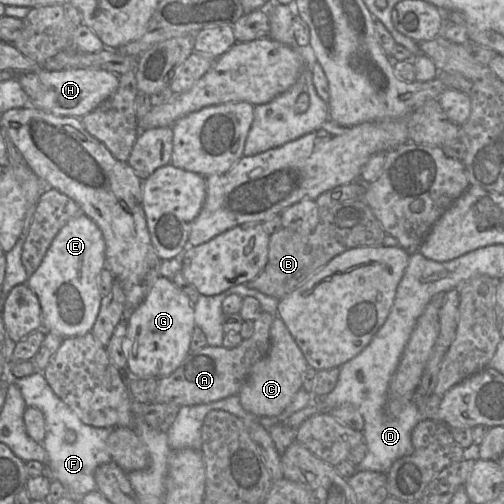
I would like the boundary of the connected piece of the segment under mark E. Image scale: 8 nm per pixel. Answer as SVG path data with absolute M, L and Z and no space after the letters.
M84 213L69 220L52 240L39 267L25 282L39 300L41 329L62 338L91 332L102 300L98 277L105 266L105 241L97 224Z

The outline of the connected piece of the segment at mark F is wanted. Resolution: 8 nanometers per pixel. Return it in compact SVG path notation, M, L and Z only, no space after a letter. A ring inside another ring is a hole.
M35 372L29 376L12 379L12 381L20 389L26 407L35 407L43 413L46 424L46 435L42 444L48 454L48 465L55 479L63 485L65 496L81 503L87 493L97 490L97 484L94 478L95 469L102 464L113 462L108 451L107 440L115 428L94 427L85 424L54 393L47 383L43 372ZM68 430L73 430L76 433L76 440L73 443L67 443L65 440L65 435Z

